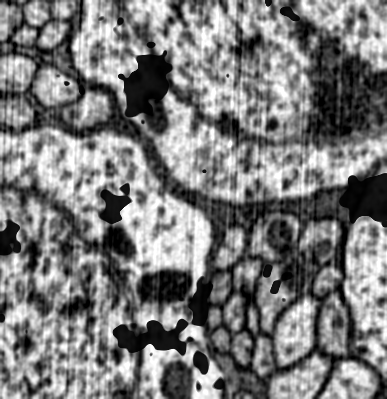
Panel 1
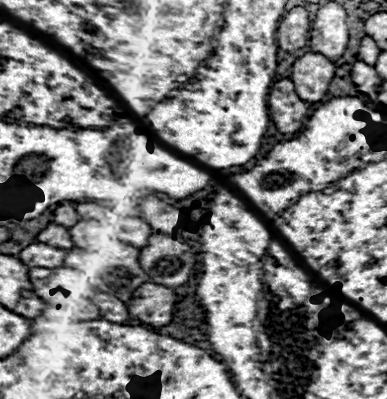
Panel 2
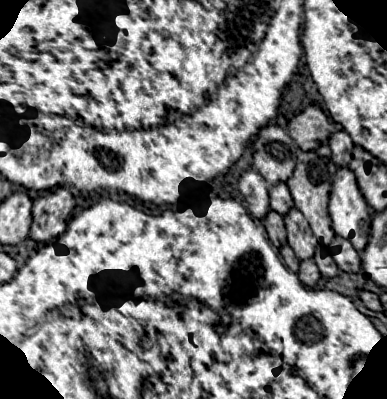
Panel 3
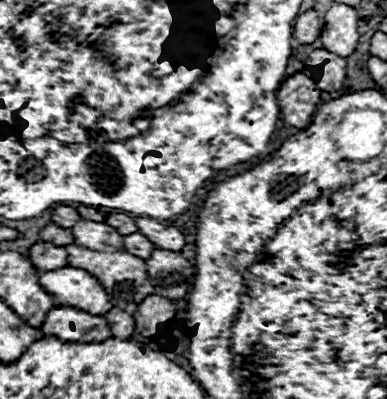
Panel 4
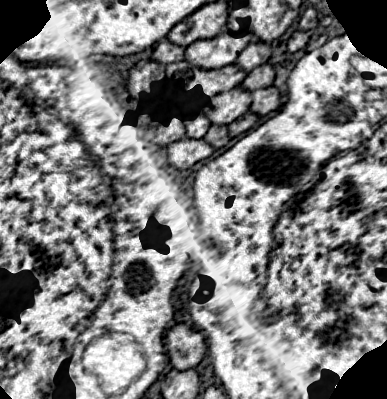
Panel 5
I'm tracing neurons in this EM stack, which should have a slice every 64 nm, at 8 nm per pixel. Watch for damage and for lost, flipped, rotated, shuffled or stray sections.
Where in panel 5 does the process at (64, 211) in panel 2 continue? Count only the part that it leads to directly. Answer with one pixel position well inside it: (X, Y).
(263, 101)

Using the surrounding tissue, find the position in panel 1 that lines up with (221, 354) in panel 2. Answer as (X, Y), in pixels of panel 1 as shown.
(373, 169)

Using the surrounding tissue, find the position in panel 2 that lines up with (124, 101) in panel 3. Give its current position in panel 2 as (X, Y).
(298, 236)

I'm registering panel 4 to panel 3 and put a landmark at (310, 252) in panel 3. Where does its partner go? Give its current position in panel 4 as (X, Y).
(72, 231)

